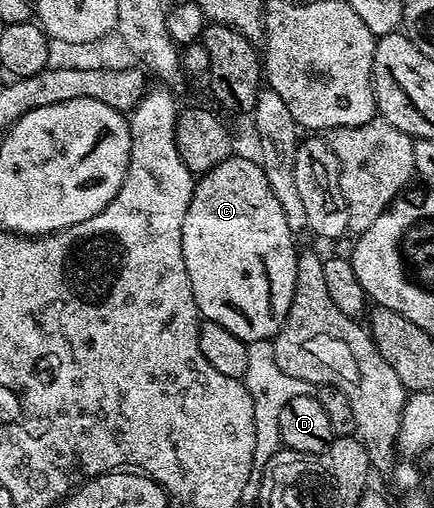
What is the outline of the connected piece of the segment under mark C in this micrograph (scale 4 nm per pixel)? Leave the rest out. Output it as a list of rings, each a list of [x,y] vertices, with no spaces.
[[[231,154],[211,172],[203,172],[197,177],[192,202],[184,214],[184,266],[188,270],[188,282],[192,286],[201,319],[224,326],[224,330],[236,334],[236,338],[240,338],[246,345],[261,340],[273,341],[288,314],[288,306],[292,306],[292,294],[296,286],[296,236],[290,231],[284,218],[283,201],[278,201],[273,187],[275,185],[264,174],[257,159],[245,160],[238,154]]]

